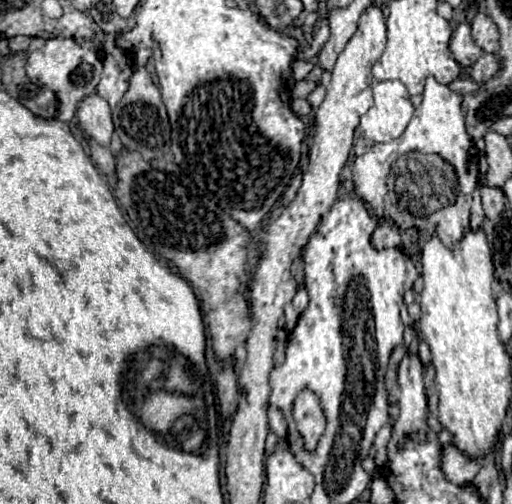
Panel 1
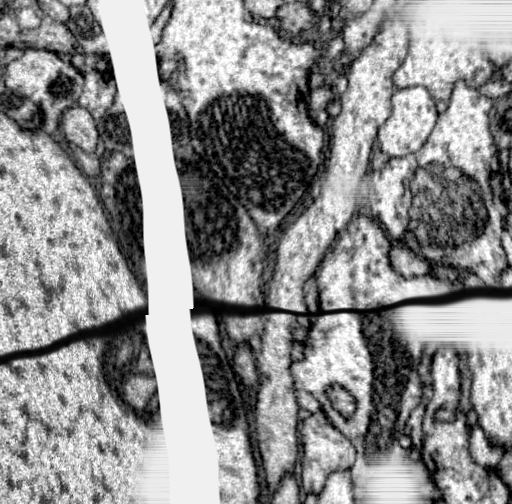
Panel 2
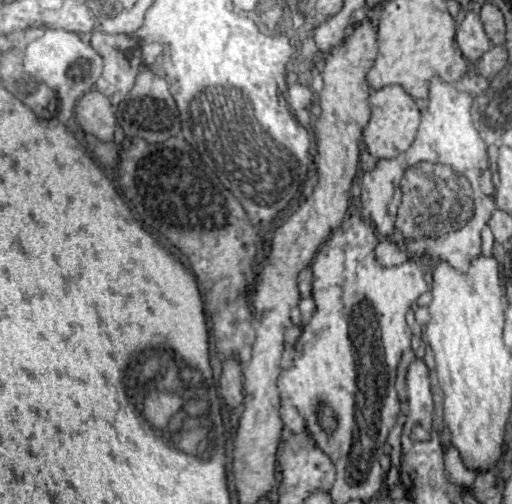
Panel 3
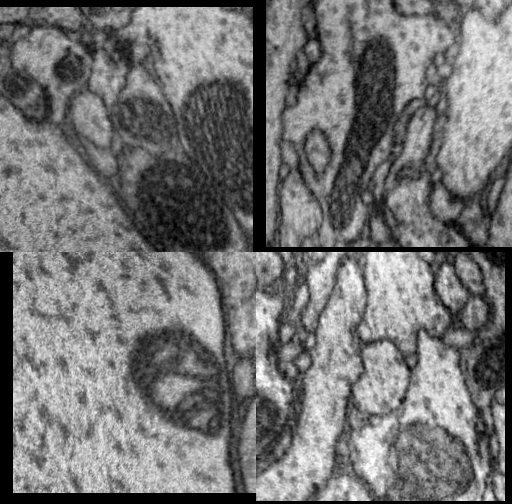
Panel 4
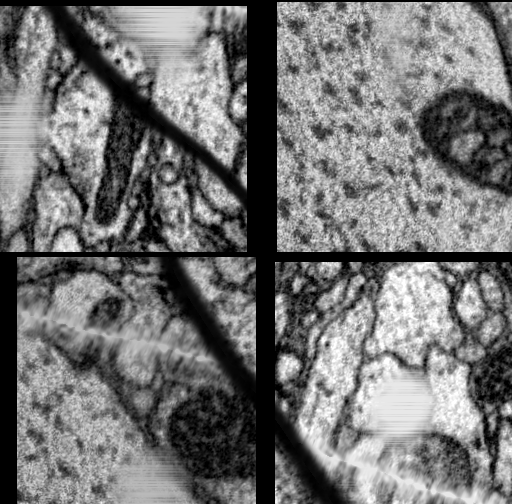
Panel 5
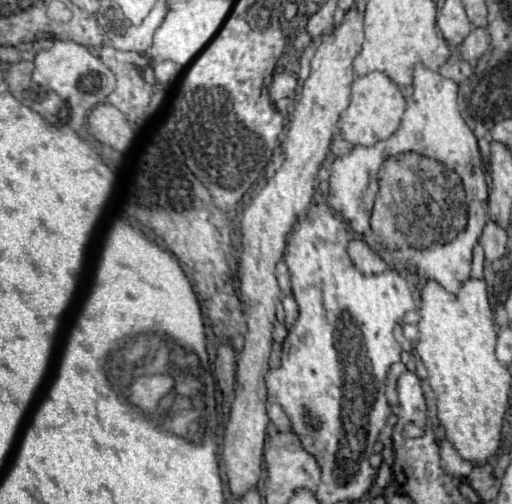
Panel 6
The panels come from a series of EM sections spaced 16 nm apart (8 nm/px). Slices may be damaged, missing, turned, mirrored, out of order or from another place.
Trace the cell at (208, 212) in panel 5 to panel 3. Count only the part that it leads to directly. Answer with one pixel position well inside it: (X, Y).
(459, 474)

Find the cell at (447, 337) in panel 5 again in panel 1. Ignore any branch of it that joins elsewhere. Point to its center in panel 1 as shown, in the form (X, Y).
(418, 41)

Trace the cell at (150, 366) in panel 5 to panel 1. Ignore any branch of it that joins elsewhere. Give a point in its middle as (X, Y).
(95, 116)

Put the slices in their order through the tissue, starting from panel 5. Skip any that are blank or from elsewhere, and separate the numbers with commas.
5, 6, 3, 2, 4, 1

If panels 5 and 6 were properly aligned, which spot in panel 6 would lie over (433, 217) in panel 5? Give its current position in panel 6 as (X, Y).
(118, 462)

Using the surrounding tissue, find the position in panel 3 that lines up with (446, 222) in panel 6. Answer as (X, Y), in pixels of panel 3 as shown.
(456, 215)

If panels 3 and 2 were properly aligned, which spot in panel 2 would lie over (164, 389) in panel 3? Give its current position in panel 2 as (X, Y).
(138, 373)

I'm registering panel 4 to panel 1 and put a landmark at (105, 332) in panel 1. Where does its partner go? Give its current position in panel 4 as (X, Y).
(119, 314)

